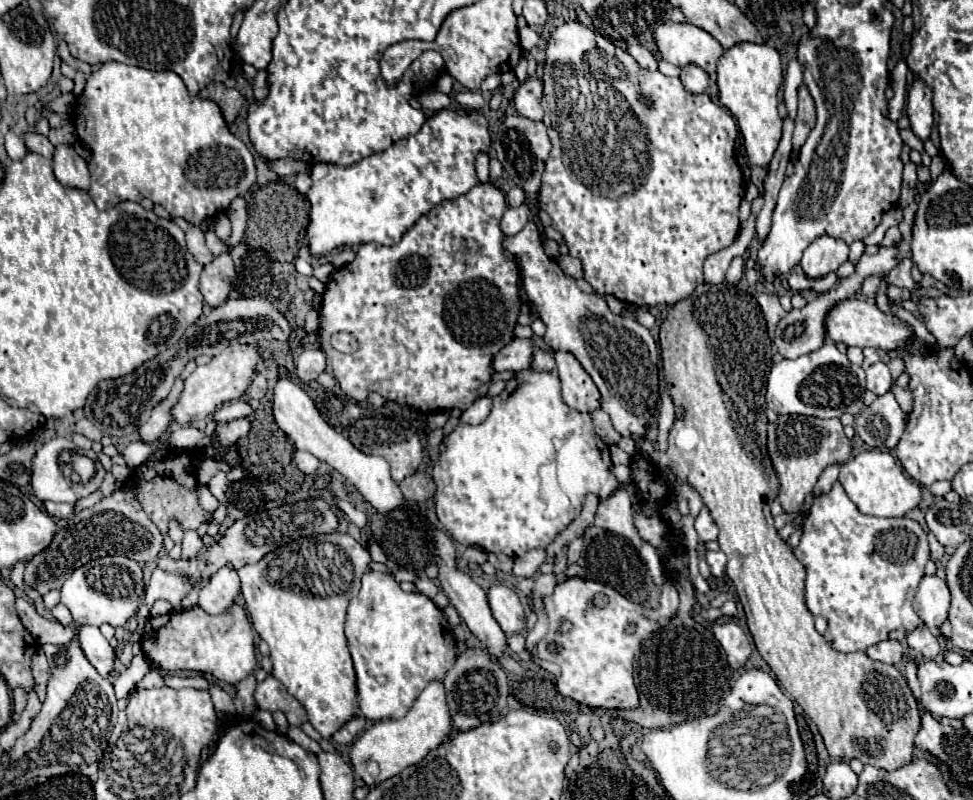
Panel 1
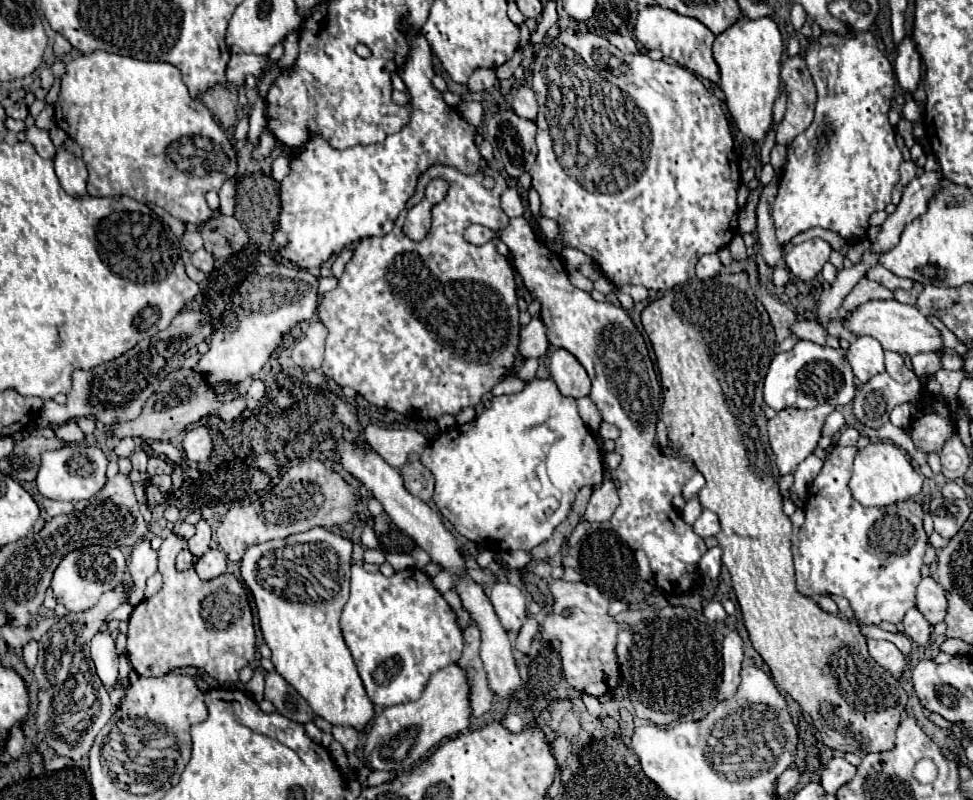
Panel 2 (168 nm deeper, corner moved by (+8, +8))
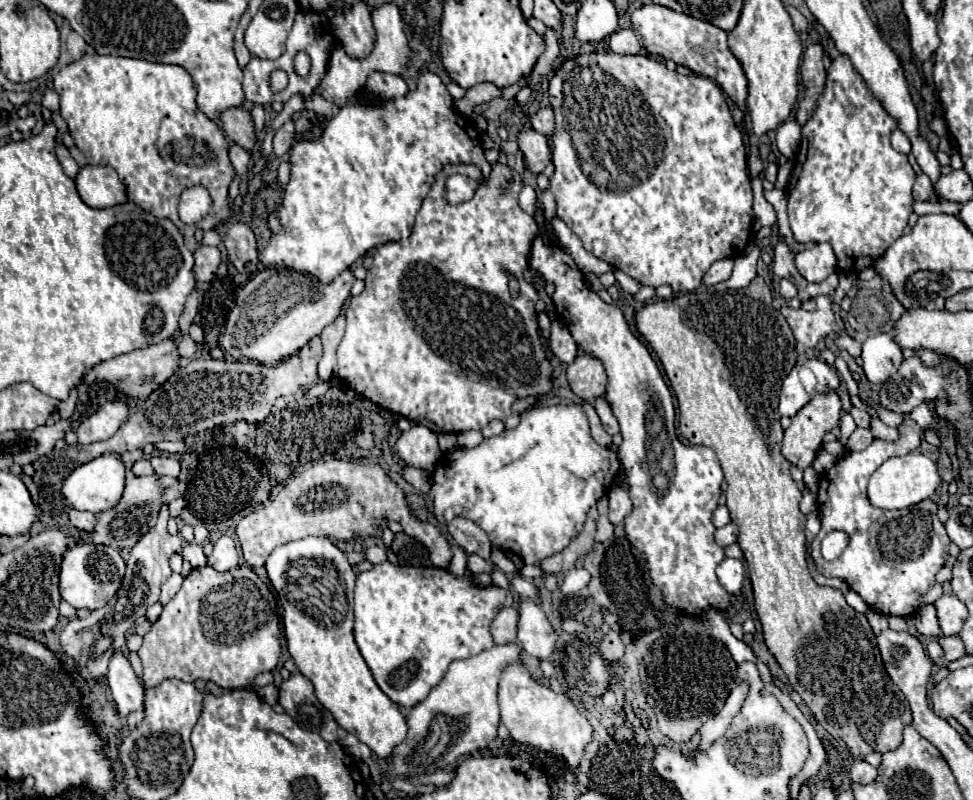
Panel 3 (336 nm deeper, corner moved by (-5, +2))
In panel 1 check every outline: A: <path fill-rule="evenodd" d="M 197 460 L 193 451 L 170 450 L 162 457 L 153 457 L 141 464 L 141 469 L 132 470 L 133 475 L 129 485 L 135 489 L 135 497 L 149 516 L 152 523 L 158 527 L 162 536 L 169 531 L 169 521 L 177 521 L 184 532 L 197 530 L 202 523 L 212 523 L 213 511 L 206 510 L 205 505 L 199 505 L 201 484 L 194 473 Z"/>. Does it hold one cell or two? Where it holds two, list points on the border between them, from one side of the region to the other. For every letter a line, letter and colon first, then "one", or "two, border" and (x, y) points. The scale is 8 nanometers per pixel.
A: one

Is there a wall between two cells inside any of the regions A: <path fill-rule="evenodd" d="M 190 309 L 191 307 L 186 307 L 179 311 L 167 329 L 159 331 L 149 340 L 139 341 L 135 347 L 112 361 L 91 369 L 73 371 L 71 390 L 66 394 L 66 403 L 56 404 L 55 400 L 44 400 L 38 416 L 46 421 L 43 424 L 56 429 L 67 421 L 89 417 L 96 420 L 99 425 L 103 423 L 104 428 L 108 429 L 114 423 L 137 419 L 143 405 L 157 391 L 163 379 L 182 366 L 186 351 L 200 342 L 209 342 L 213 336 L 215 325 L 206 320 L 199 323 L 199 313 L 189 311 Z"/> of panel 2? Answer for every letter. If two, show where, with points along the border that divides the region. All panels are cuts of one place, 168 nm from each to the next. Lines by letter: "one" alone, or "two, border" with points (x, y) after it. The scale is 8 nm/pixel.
A: one

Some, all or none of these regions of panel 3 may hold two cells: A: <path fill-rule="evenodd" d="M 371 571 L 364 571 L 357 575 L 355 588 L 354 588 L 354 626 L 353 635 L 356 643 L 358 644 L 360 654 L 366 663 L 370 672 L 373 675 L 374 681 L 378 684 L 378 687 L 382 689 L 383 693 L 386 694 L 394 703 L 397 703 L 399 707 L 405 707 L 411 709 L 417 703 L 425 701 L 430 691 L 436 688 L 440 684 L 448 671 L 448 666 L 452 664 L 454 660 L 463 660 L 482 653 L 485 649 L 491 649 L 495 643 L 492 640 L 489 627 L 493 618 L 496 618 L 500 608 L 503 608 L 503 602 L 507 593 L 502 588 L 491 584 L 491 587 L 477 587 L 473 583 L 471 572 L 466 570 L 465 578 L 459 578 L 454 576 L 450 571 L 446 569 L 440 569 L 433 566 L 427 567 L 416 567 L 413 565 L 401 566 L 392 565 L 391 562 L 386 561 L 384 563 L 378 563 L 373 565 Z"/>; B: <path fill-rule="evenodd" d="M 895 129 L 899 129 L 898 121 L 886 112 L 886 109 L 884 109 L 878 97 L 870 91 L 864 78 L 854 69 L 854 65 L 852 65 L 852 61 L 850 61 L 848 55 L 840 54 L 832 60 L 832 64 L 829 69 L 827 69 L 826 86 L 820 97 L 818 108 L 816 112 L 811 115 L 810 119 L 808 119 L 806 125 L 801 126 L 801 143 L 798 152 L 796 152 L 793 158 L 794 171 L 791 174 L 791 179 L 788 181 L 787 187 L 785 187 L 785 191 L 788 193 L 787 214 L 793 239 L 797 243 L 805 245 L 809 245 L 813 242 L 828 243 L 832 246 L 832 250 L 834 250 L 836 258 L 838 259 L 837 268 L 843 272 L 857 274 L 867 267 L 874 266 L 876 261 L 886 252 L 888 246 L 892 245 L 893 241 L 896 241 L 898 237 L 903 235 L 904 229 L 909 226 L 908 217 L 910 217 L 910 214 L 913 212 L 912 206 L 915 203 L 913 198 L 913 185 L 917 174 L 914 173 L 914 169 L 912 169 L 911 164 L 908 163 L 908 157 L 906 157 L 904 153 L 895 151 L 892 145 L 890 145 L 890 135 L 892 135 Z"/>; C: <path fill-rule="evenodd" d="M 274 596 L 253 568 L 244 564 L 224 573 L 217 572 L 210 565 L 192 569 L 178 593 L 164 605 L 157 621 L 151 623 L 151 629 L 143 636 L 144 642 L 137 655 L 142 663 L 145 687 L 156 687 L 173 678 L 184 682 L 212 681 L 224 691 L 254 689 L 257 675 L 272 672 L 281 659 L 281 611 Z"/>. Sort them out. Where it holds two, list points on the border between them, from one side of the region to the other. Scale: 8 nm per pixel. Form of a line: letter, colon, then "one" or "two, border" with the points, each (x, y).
A: one
B: one
C: one

